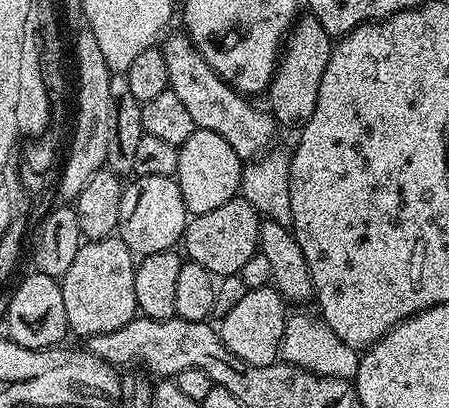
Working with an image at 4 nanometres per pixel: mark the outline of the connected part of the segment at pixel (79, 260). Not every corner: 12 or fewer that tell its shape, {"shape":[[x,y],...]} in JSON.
{"shape":[[85,240],[60,281],[69,330],[87,339],[138,313],[134,255]]}

